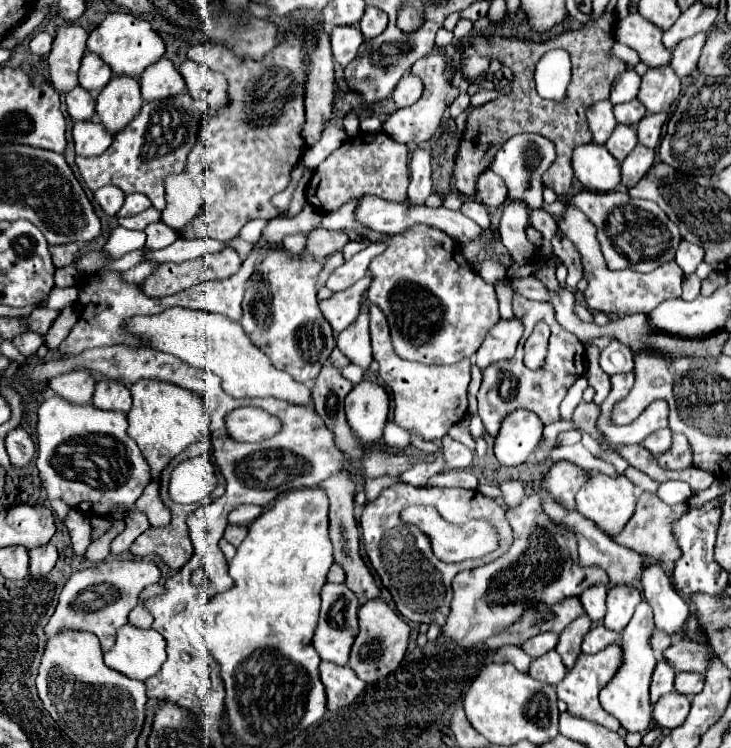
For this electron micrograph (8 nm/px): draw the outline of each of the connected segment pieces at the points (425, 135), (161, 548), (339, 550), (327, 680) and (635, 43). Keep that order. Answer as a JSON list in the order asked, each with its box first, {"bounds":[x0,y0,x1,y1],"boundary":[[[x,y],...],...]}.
[{"bounds":[383,54,457,144],"boundary":[[[429,54],[421,58],[417,64],[413,64],[413,74],[417,74],[425,84],[423,96],[415,104],[407,108],[399,108],[383,122],[383,132],[403,144],[421,144],[431,140],[441,126],[441,116],[445,112],[445,106],[449,106],[449,102],[457,96],[457,90],[449,86],[449,62],[445,62],[443,54]]]},{"bounds":[131,452,195,570],"boundary":[[[181,452],[177,458],[173,458],[173,460],[169,462],[169,466],[161,472],[161,480],[159,480],[161,500],[163,500],[163,504],[171,506],[171,516],[173,516],[173,518],[171,518],[171,524],[165,526],[165,528],[149,528],[149,530],[145,530],[145,532],[133,542],[133,546],[131,546],[131,552],[133,552],[135,556],[145,558],[145,556],[149,556],[149,554],[157,554],[157,556],[161,556],[163,562],[165,562],[169,568],[173,568],[173,570],[181,570],[181,568],[189,562],[189,558],[193,556],[193,546],[191,546],[191,538],[189,538],[189,526],[187,526],[185,520],[187,520],[187,514],[195,512],[195,506],[183,506],[183,504],[171,502],[169,492],[167,492],[167,486],[169,486],[169,478],[171,478],[173,468],[179,466],[181,460],[185,460],[185,458],[187,458],[187,452]]]},{"bounds":[321,474,381,604],"boundary":[[[341,474],[341,478],[327,478],[325,482],[321,482],[321,488],[327,492],[329,496],[329,520],[331,520],[331,542],[333,542],[333,554],[335,554],[335,562],[343,566],[347,580],[345,584],[357,594],[359,604],[365,604],[367,600],[381,596],[379,588],[375,584],[375,578],[371,576],[369,568],[365,566],[365,560],[359,554],[359,526],[353,514],[353,494],[355,494],[355,478],[345,478],[345,474]]]},{"bounds":[319,662,365,712],"boundary":[[[321,662],[319,666],[321,682],[327,692],[327,708],[337,712],[349,706],[365,688],[365,682],[349,666],[339,666],[333,662]]]},{"bounds":[617,12,671,66],"boundary":[[[631,12],[629,16],[617,22],[617,42],[623,42],[637,50],[641,62],[647,66],[665,66],[671,62],[671,50],[665,50],[663,32],[645,20],[639,12]]]}]

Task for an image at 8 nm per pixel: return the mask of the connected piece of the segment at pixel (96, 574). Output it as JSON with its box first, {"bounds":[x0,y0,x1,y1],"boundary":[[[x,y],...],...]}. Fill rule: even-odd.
{"bounds":[45,560,161,650],"boundary":[[[105,560],[95,564],[93,568],[85,568],[75,572],[61,596],[55,614],[51,616],[49,624],[45,626],[45,632],[49,636],[57,634],[59,630],[87,630],[93,632],[101,640],[101,648],[109,650],[115,642],[117,628],[121,628],[127,622],[127,614],[139,604],[139,594],[145,586],[157,584],[161,580],[161,570],[153,560]]]}

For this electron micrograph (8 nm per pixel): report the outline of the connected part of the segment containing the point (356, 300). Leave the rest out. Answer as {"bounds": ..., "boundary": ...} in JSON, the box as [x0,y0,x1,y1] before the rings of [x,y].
{"bounds":[319,276,371,334],"boundary":[[[365,276],[357,284],[353,284],[351,288],[343,290],[343,292],[335,292],[331,298],[319,302],[321,314],[331,324],[335,334],[345,330],[357,318],[359,306],[363,302],[365,290],[369,288],[369,282],[371,282],[371,278]]]}

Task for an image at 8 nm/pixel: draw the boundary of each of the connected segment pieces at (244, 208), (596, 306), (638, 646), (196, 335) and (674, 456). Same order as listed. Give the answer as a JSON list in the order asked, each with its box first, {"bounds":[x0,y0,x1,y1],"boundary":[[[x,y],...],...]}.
[{"bounds":[185,32,305,240],"boundary":[[[299,32],[283,36],[277,50],[265,62],[237,58],[225,46],[195,44],[189,48],[189,60],[221,72],[227,78],[231,104],[219,116],[213,112],[207,114],[199,140],[187,158],[187,172],[201,178],[205,190],[205,212],[185,230],[187,238],[229,240],[239,234],[247,220],[278,217],[279,211],[269,200],[287,186],[289,174],[305,150],[305,140],[301,138],[305,120],[305,56],[301,50],[303,38],[299,38]]]},{"bounds":[559,208,683,316],"boundary":[[[571,208],[563,216],[563,220],[559,222],[559,228],[575,242],[575,246],[577,246],[577,250],[581,254],[585,278],[589,282],[589,286],[587,286],[587,290],[583,294],[585,294],[585,302],[587,302],[587,306],[591,310],[605,312],[607,316],[611,316],[611,314],[627,314],[627,312],[649,314],[661,302],[681,296],[683,270],[675,262],[661,264],[653,272],[647,272],[647,274],[639,274],[639,272],[633,272],[633,270],[615,270],[615,272],[611,270],[609,272],[609,268],[603,262],[603,254],[599,250],[599,242],[595,238],[593,224],[585,218],[585,214],[581,214],[577,208]]]},{"bounds":[601,602,657,732],"boundary":[[[641,602],[629,622],[629,626],[621,632],[621,646],[623,646],[623,666],[617,672],[617,676],[613,678],[613,682],[609,682],[609,686],[605,686],[601,690],[601,706],[605,708],[605,712],[609,712],[611,716],[615,716],[621,722],[621,728],[625,732],[647,732],[651,726],[651,702],[649,702],[649,684],[651,684],[651,674],[653,668],[657,664],[653,650],[649,646],[649,638],[655,630],[653,624],[653,610],[647,602]]]},{"bounds":[129,308,311,406],"boundary":[[[169,308],[157,316],[137,316],[129,322],[129,330],[149,342],[153,348],[181,358],[185,364],[209,370],[223,380],[223,390],[233,398],[255,398],[273,396],[297,406],[309,406],[311,390],[299,384],[289,374],[277,370],[269,358],[251,344],[241,324],[229,322],[219,314],[209,314],[201,310]]]},{"bounds":[657,434,691,470],"boundary":[[[673,434],[673,444],[671,448],[661,454],[657,460],[659,460],[659,466],[661,468],[667,468],[667,470],[685,470],[691,466],[691,450],[689,450],[689,444],[687,444],[687,438],[683,434]]]}]

